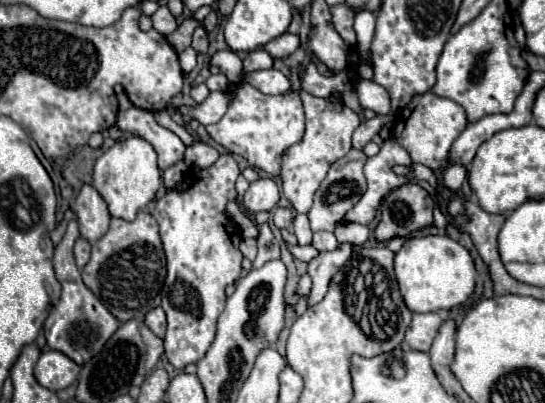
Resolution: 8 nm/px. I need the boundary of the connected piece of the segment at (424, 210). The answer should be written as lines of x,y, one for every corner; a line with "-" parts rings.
406,183
384,197
380,213
382,219
376,227
378,241
408,237
414,231
434,225
434,201
430,193
416,183

